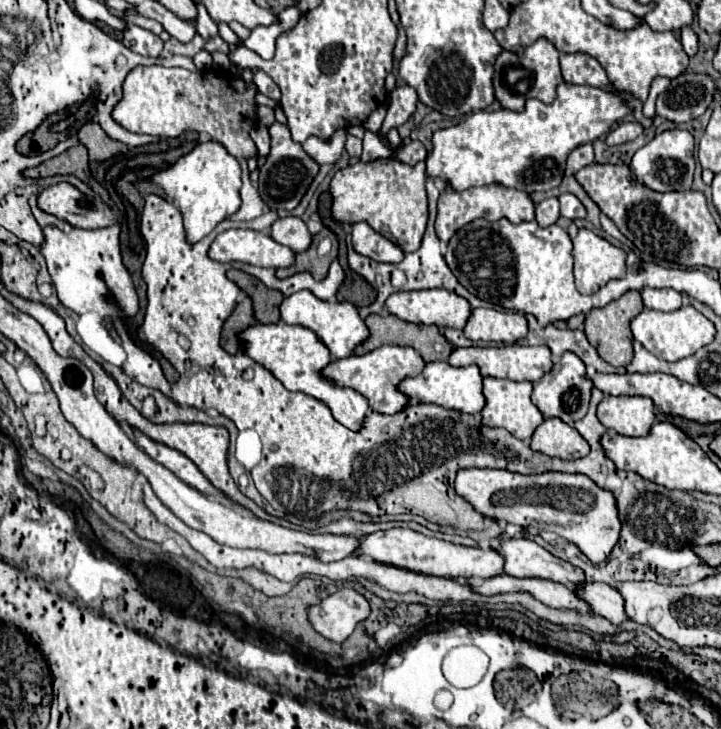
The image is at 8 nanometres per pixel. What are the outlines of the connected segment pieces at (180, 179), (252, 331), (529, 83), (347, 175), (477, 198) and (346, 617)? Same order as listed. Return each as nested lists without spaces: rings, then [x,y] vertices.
[[[212,140],[200,142],[190,154],[182,156],[176,164],[152,176],[152,182],[164,188],[164,192],[178,204],[188,244],[200,242],[222,220],[236,214],[240,208],[240,164],[232,154],[228,154],[222,144]]]
[[[278,322],[278,324],[256,324],[250,326],[248,330],[244,330],[240,334],[240,340],[244,342],[246,354],[256,360],[258,364],[262,364],[264,368],[268,368],[288,390],[292,392],[304,392],[320,402],[324,402],[328,406],[328,410],[332,412],[334,420],[340,422],[342,426],[346,426],[352,432],[358,432],[364,424],[364,418],[370,410],[368,400],[358,394],[352,388],[342,388],[336,386],[334,382],[330,382],[328,378],[322,376],[322,370],[332,362],[330,350],[326,348],[326,344],[308,328],[304,326],[290,326],[286,322]]]
[[[546,38],[536,40],[532,46],[528,46],[524,50],[524,54],[504,50],[496,60],[496,76],[494,76],[496,100],[504,108],[510,108],[514,112],[520,112],[528,98],[538,98],[538,100],[550,104],[556,98],[558,84],[562,82],[558,58],[560,58],[560,52]]]
[[[398,158],[356,162],[338,170],[330,182],[332,194],[332,216],[338,222],[368,222],[378,234],[400,246],[404,252],[414,252],[422,242],[428,222],[426,202],[426,164],[418,162],[408,166]]]
[[[486,184],[486,186],[474,186],[468,190],[454,190],[450,186],[446,186],[446,190],[440,194],[438,200],[438,218],[436,218],[436,236],[442,242],[448,242],[462,226],[484,218],[484,220],[500,220],[500,218],[508,218],[510,222],[518,224],[518,222],[530,222],[534,220],[534,208],[536,204],[532,202],[528,192],[522,190],[512,190],[512,188],[504,188],[500,184]]]
[[[340,588],[320,604],[308,606],[308,620],[316,632],[334,642],[344,642],[354,626],[366,620],[370,606],[352,588]]]

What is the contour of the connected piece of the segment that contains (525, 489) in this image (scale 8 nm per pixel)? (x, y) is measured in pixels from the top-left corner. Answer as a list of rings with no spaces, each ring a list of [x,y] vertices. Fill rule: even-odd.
[[[462,468],[456,472],[454,488],[456,494],[468,500],[482,516],[554,532],[564,540],[576,544],[592,564],[604,562],[618,542],[620,520],[614,496],[612,492],[598,488],[584,474],[544,472],[536,476],[524,476],[508,470]]]

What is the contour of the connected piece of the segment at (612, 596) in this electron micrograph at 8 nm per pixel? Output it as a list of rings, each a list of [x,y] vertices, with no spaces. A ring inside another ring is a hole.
[[[584,582],[574,588],[574,594],[584,600],[594,614],[604,616],[614,626],[626,620],[626,612],[622,608],[622,596],[614,592],[612,586],[602,582]]]

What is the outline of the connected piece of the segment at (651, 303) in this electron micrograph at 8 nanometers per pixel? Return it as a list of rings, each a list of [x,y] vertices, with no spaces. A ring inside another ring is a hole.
[[[644,288],[642,290],[642,300],[644,300],[646,308],[658,310],[658,312],[674,312],[682,306],[682,294],[674,292],[670,288],[664,288],[664,290]]]

